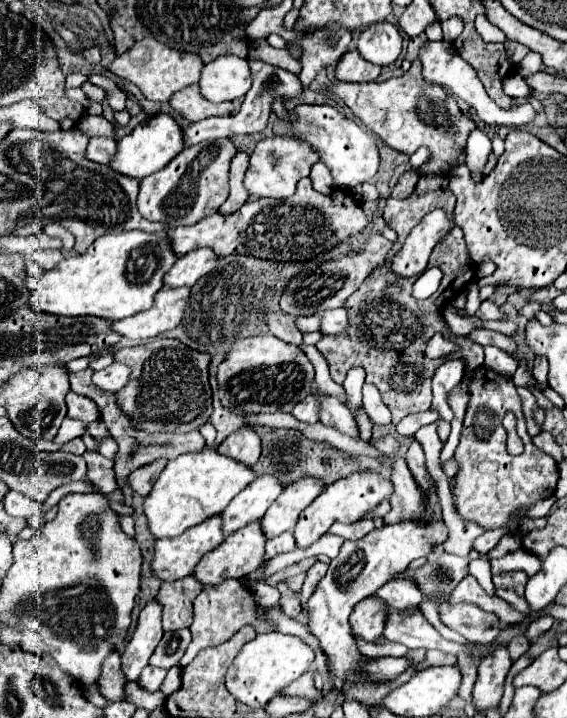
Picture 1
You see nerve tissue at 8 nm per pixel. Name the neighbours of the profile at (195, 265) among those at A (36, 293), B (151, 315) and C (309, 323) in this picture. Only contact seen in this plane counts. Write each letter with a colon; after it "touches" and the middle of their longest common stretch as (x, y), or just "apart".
A: touches (168, 271)
B: touches (177, 287)
C: apart

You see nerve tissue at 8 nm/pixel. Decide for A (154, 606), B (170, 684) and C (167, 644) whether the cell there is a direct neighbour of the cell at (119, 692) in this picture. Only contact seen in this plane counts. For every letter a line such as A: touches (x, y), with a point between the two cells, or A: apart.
A: touches (122, 667)
B: apart
C: apart

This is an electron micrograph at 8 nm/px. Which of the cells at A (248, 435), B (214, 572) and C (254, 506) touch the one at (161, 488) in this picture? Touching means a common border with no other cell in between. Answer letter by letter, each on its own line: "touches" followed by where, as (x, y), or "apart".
A: touches (234, 458)
B: apart
C: touches (239, 492)

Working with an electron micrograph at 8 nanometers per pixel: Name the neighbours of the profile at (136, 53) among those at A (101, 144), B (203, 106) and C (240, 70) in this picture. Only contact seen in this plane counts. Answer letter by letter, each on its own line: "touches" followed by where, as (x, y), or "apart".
A: apart
B: touches (182, 89)
C: touches (201, 72)

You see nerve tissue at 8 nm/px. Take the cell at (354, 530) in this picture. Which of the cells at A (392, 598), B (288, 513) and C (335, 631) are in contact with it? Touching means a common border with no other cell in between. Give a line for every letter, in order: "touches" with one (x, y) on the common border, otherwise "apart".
A: apart
B: apart
C: touches (360, 537)

